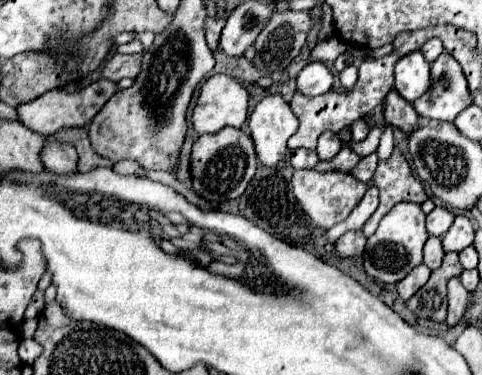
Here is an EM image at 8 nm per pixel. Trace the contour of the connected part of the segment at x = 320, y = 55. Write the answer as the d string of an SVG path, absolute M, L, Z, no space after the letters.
M335 36L327 42L317 44L311 51L310 57L313 61L326 62L328 60L335 61L339 54L342 54L347 50L347 44L336 39Z

